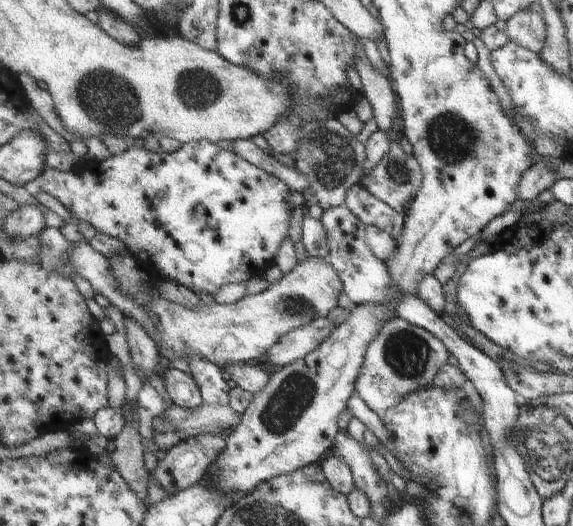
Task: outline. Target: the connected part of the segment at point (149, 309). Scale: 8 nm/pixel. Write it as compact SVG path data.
M85 241L75 242L73 246L68 258L74 270L89 281L96 293L117 307L123 316L133 318L145 326L163 355L164 365L175 357L186 360L189 353L201 353L221 369L230 363L261 358L293 330L310 325L317 318L329 316L340 306L340 295L344 292L343 282L335 268L323 258L310 257L301 260L293 273L283 274L278 282L271 284L265 291L245 296L235 303L202 303L195 309L159 296L152 297L147 305L139 305L115 283L111 266L103 254Z

